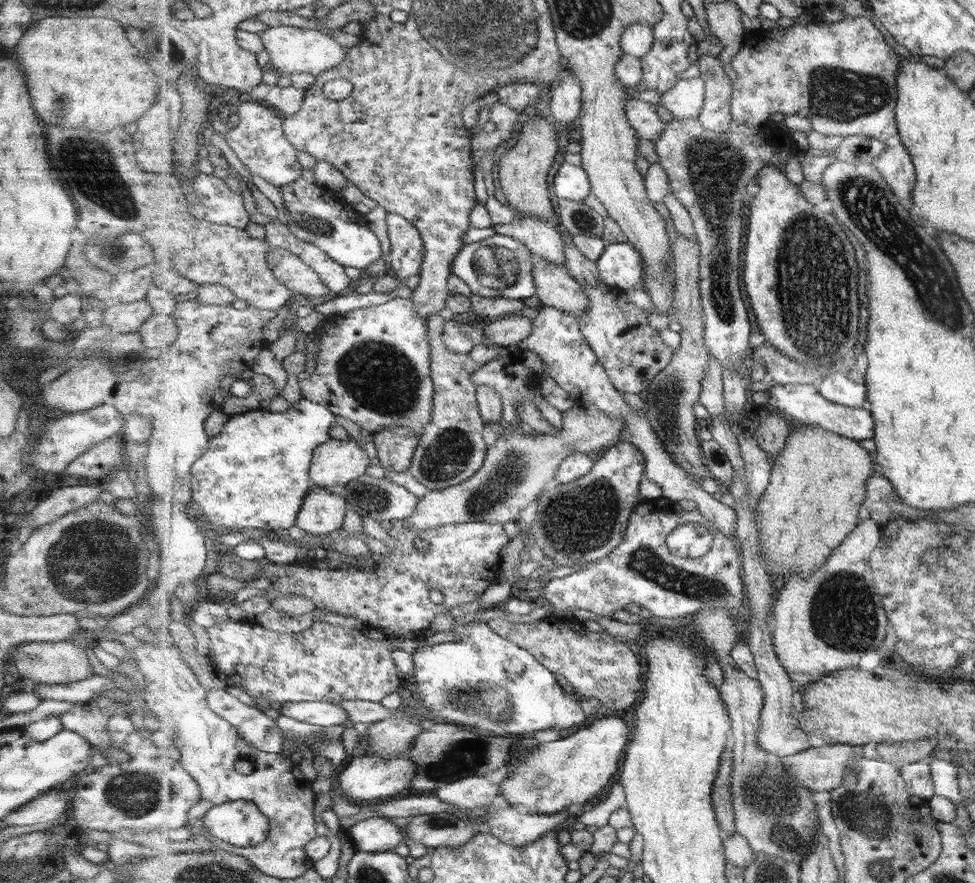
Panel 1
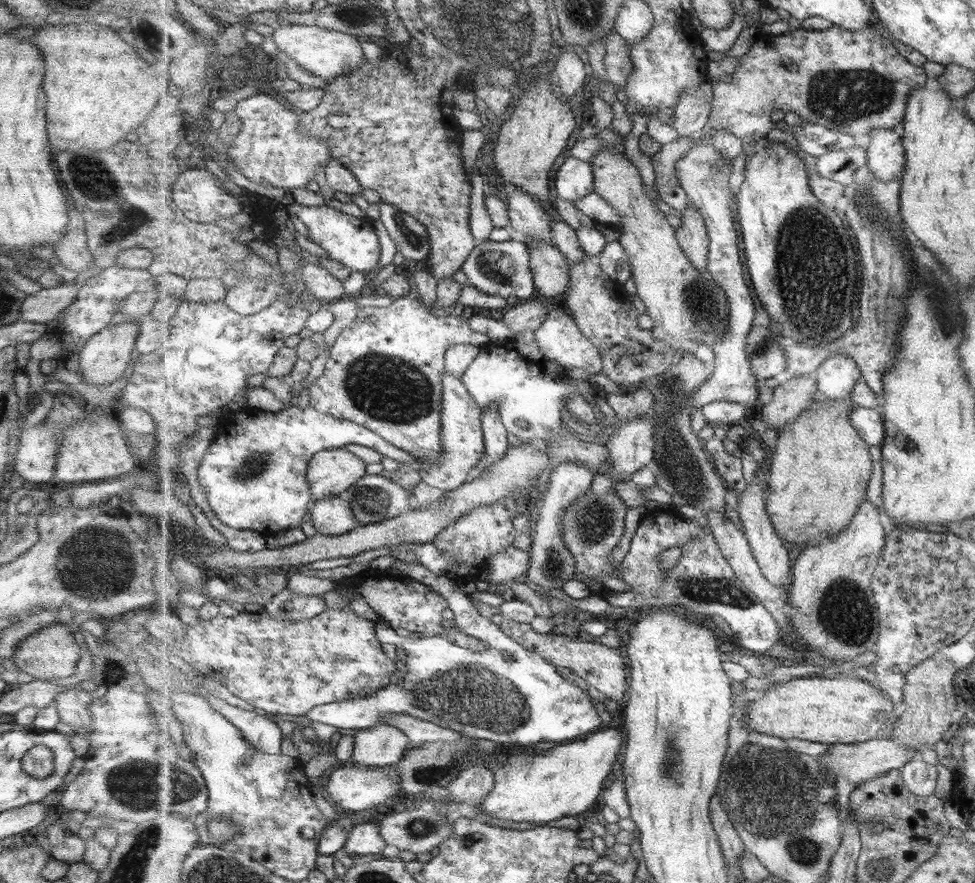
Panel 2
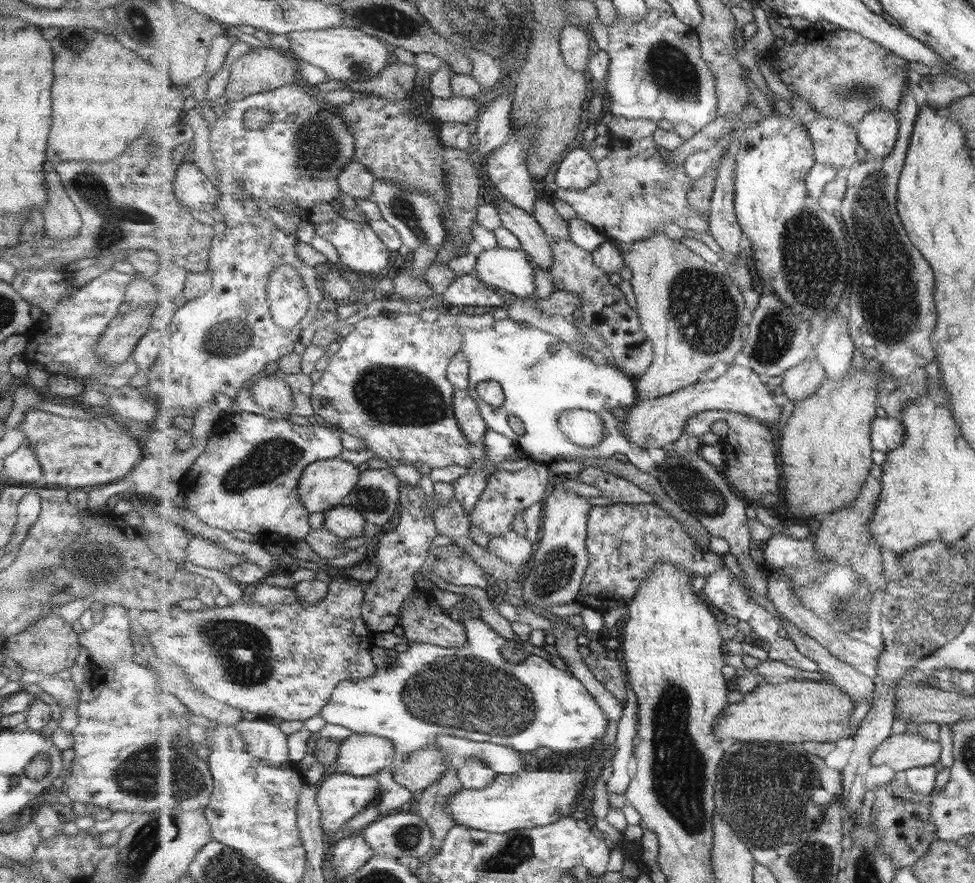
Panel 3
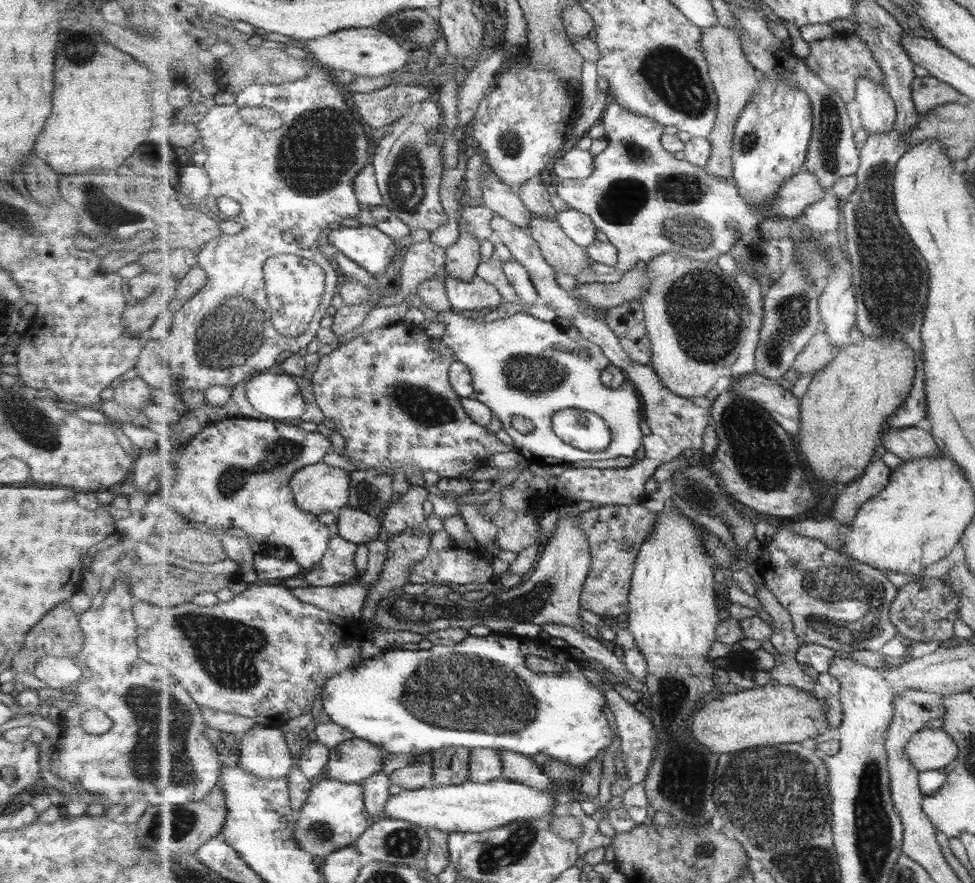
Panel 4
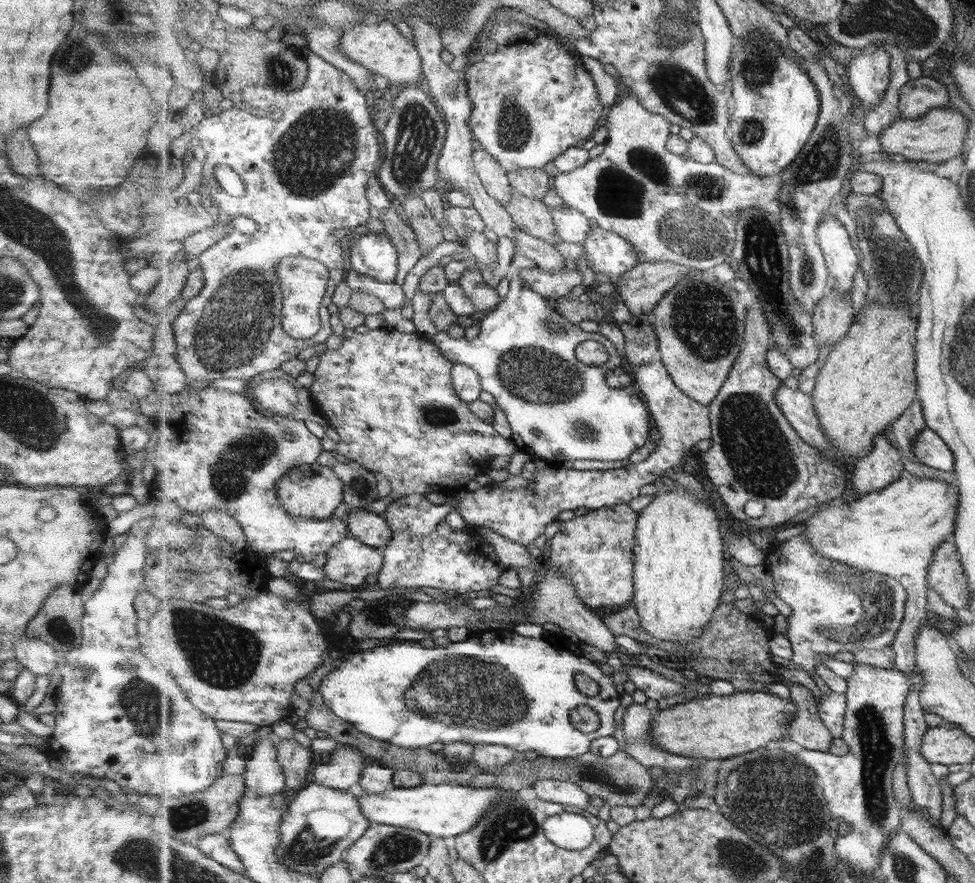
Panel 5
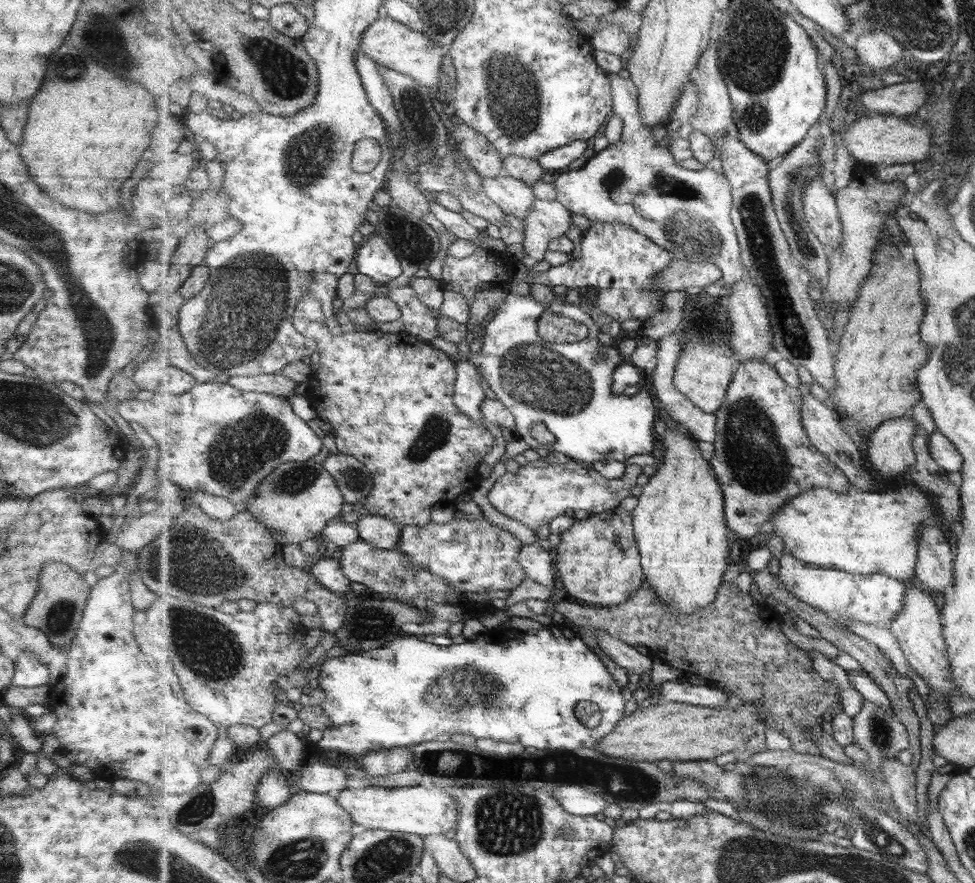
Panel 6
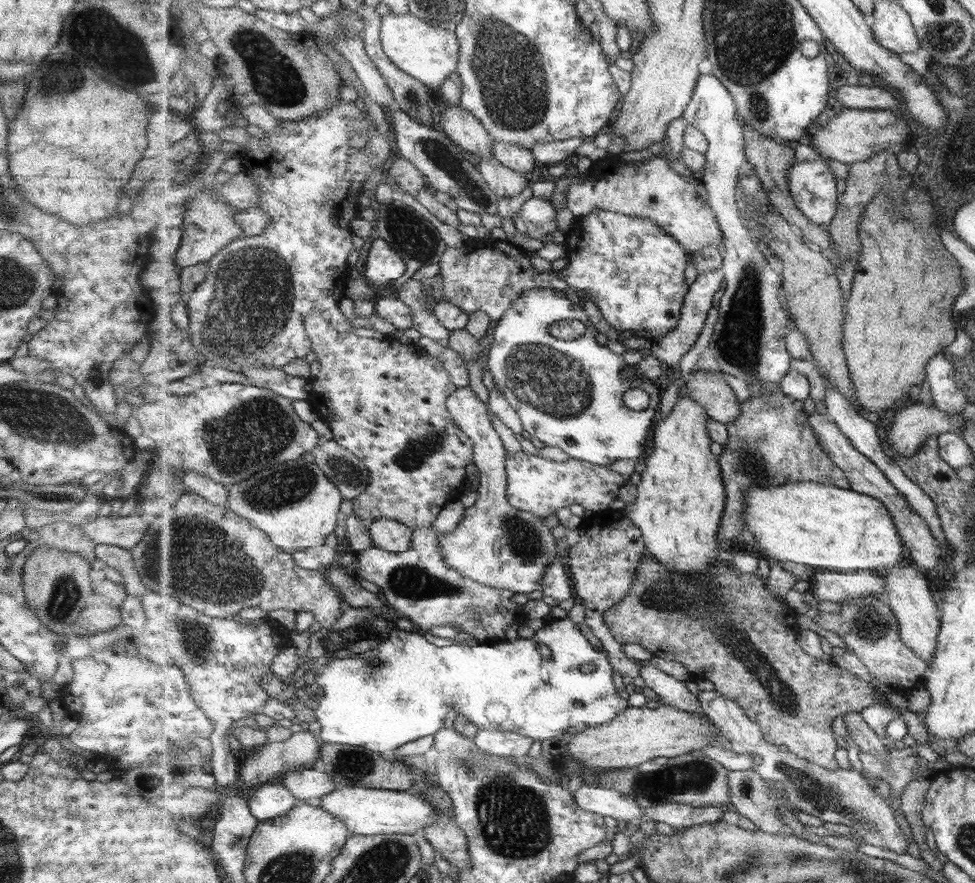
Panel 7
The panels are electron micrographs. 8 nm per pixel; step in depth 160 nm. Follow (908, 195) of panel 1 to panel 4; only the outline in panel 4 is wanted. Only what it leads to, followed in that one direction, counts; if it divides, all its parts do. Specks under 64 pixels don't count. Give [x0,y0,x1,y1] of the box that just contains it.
[856,78,898,135]

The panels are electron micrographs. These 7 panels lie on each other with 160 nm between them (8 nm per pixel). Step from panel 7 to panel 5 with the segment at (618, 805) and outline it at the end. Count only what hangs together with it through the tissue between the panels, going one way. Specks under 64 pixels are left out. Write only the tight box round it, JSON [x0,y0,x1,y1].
[532,778,591,813]

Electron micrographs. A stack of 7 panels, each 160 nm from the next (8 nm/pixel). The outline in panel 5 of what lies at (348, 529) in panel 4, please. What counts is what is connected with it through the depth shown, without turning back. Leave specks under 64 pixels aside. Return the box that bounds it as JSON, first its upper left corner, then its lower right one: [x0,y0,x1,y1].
[347,509,393,549]

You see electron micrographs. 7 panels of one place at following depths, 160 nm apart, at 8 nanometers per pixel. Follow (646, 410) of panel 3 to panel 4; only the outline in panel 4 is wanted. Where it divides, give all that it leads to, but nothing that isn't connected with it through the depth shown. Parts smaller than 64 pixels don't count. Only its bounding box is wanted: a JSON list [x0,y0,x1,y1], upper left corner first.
[732,370,801,436]

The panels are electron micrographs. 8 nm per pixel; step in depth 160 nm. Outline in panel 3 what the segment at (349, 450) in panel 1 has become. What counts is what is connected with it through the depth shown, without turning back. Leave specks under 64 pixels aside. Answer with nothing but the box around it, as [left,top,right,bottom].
[299,460,361,513]

